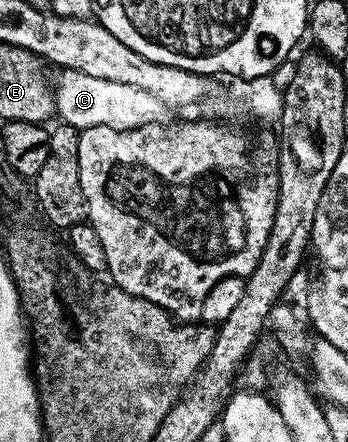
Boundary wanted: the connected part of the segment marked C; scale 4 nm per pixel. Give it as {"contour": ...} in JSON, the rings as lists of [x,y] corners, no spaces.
{"contour":[[[62,69],[60,76],[53,80],[55,111],[62,123],[77,129],[93,126],[113,126],[117,130],[144,128],[146,124],[162,121],[169,112],[149,90],[129,86],[125,82],[109,82],[105,78],[93,78],[93,74],[81,74],[81,70]]]}

